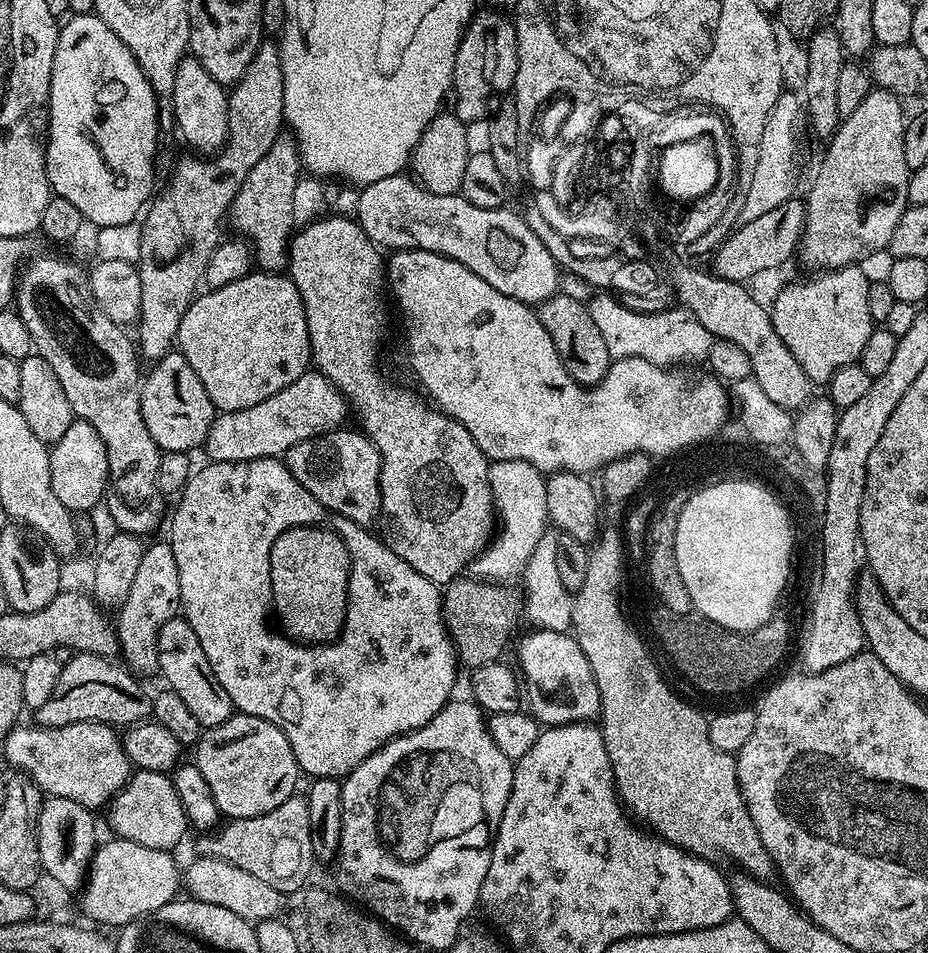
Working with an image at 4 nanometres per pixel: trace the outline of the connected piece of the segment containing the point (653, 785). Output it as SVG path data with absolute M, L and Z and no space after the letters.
M601 527L594 541L594 546L588 549L588 561L586 562L586 578L582 586L575 589L574 599L572 601L572 625L571 631L576 637L578 646L582 646L582 654L586 654L586 662L590 662L590 670L594 670L594 682L598 682L598 694L600 695L600 714L598 717L598 727L604 735L604 745L606 754L610 758L612 767L612 780L616 784L617 797L626 809L627 815L633 821L639 822L647 831L657 835L666 843L672 844L675 848L680 848L683 852L689 852L695 856L701 856L703 860L721 862L720 860L729 860L732 864L737 864L741 873L753 876L755 880L771 881L774 876L774 865L766 846L762 846L762 838L758 838L758 830L754 826L754 818L750 818L750 810L746 810L742 790L738 786L738 774L736 773L736 757L731 752L718 750L714 742L710 742L708 733L708 720L696 708L691 708L686 701L680 696L672 693L672 688L666 681L660 677L660 672L656 669L656 664L652 661L652 656L648 653L648 648L640 639L641 633L630 632L625 627L624 620L617 612L616 592L619 586L625 583L624 578L624 560L626 561L626 544L622 539L621 533L612 528Z

